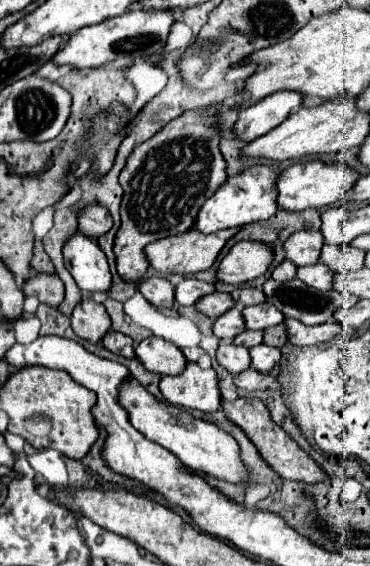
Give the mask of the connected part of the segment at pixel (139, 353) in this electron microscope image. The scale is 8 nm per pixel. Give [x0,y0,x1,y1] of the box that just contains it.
[135,336,185,374]

